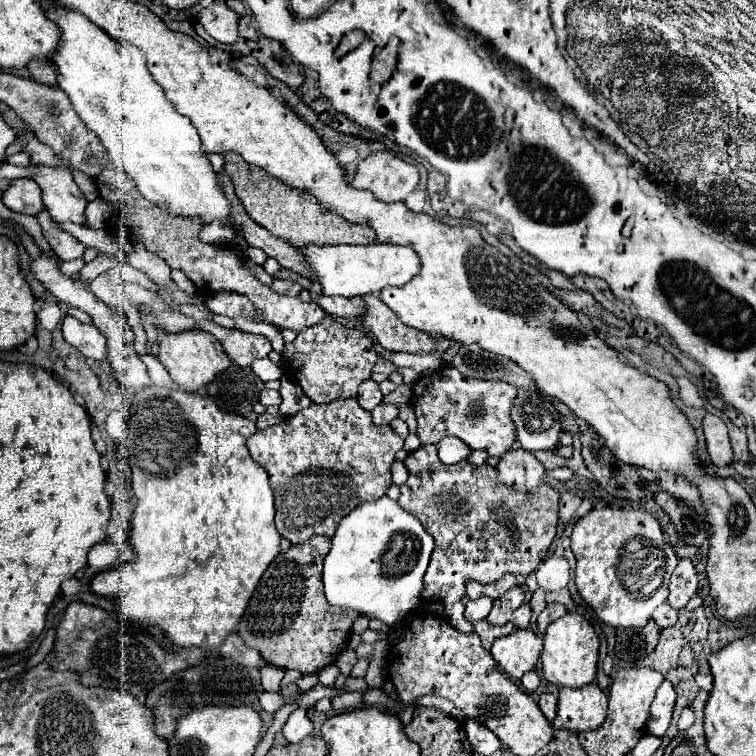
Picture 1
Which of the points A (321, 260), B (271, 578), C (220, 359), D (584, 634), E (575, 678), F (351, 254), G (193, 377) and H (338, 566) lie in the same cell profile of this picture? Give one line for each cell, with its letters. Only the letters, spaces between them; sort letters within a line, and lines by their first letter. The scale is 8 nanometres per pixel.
A F
B
C G
D E
H

